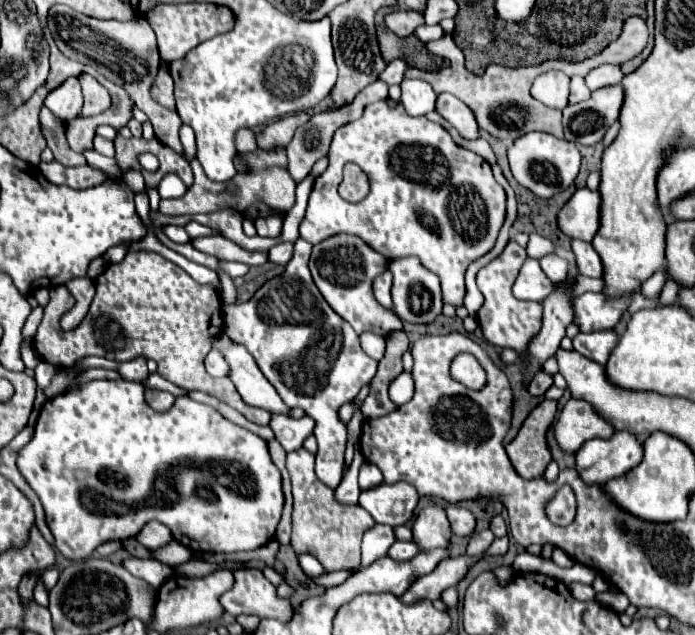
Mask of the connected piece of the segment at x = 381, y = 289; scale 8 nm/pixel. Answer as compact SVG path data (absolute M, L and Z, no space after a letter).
M385 270L381 276L375 278L373 294L375 294L377 302L383 308L393 308L393 302L391 302L391 274L389 274L389 270Z

